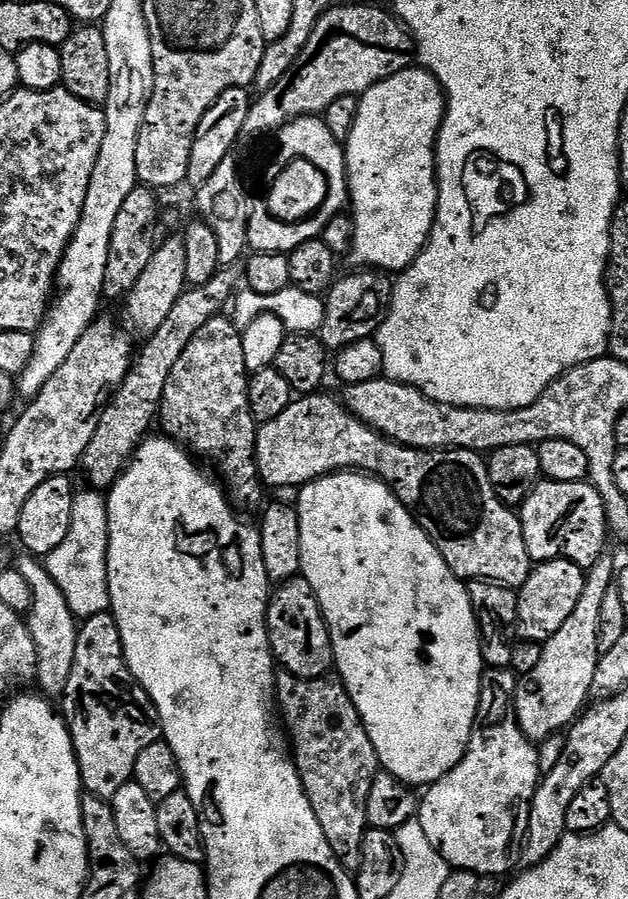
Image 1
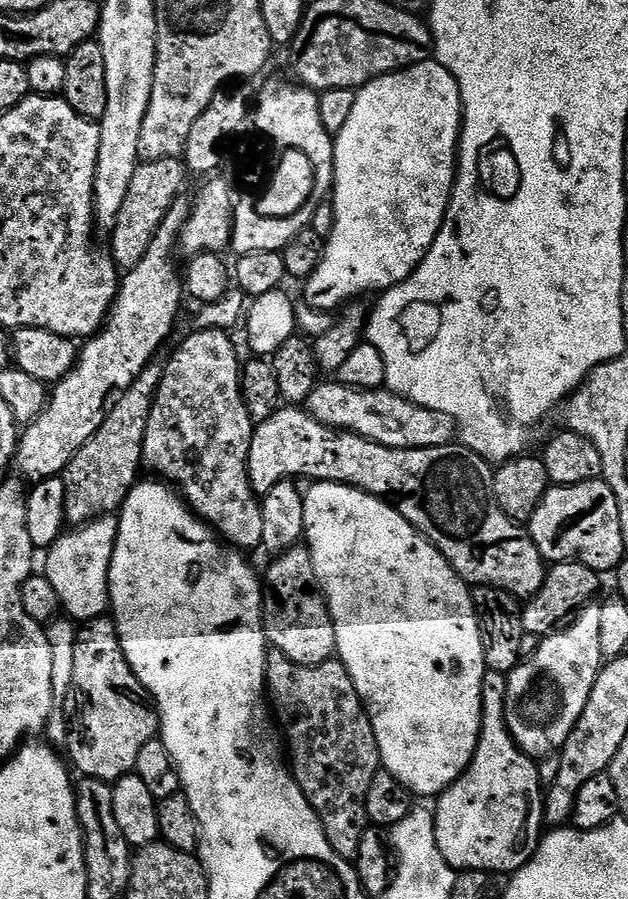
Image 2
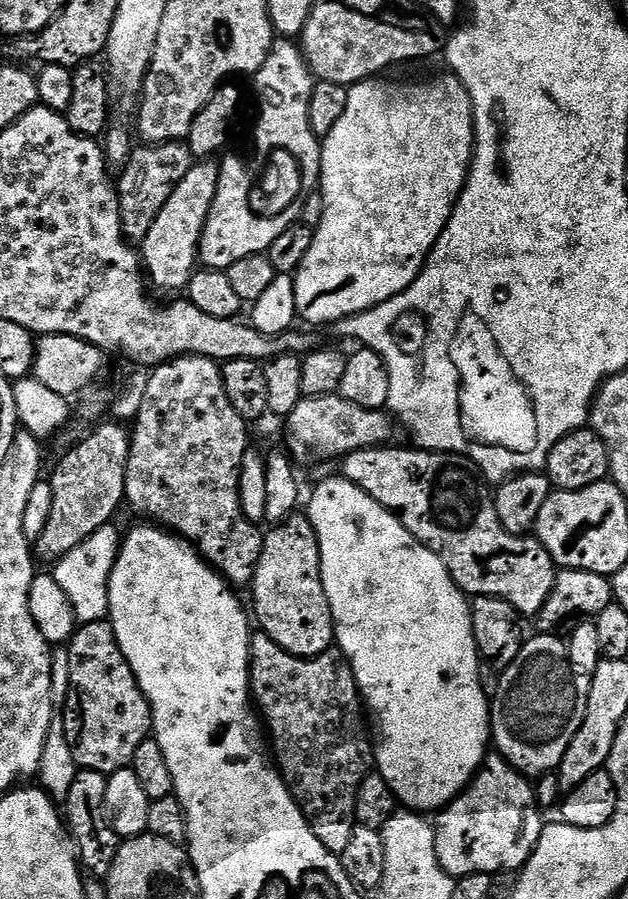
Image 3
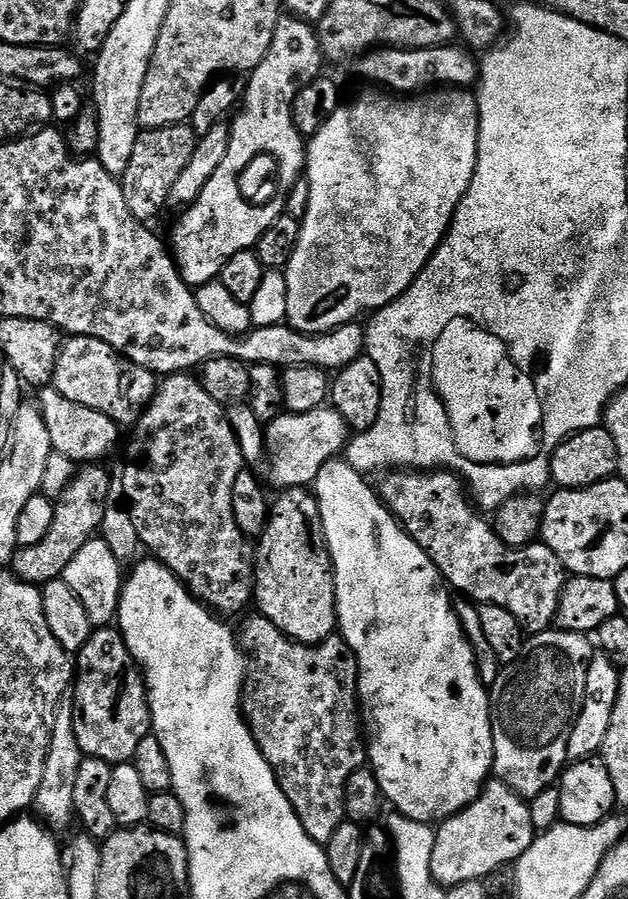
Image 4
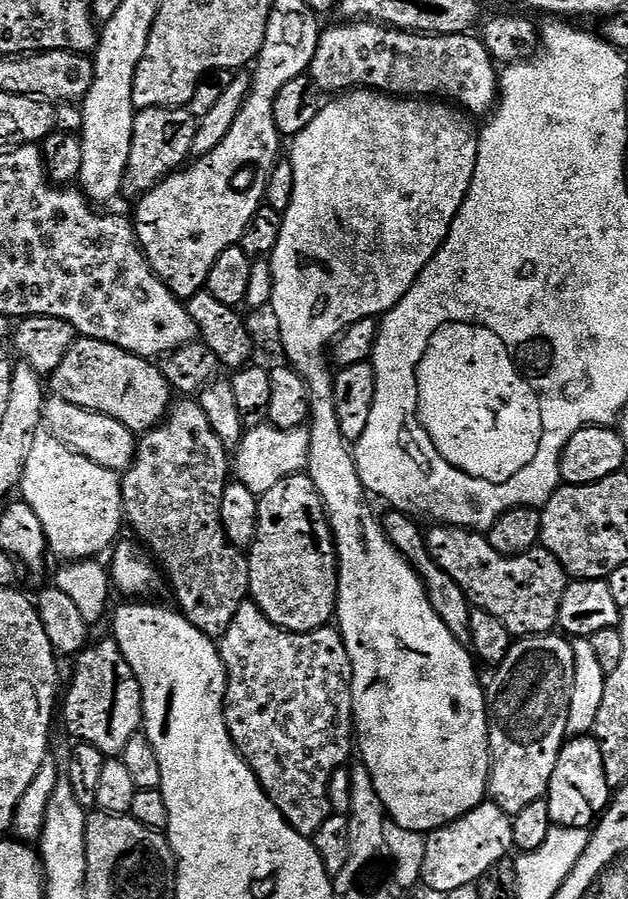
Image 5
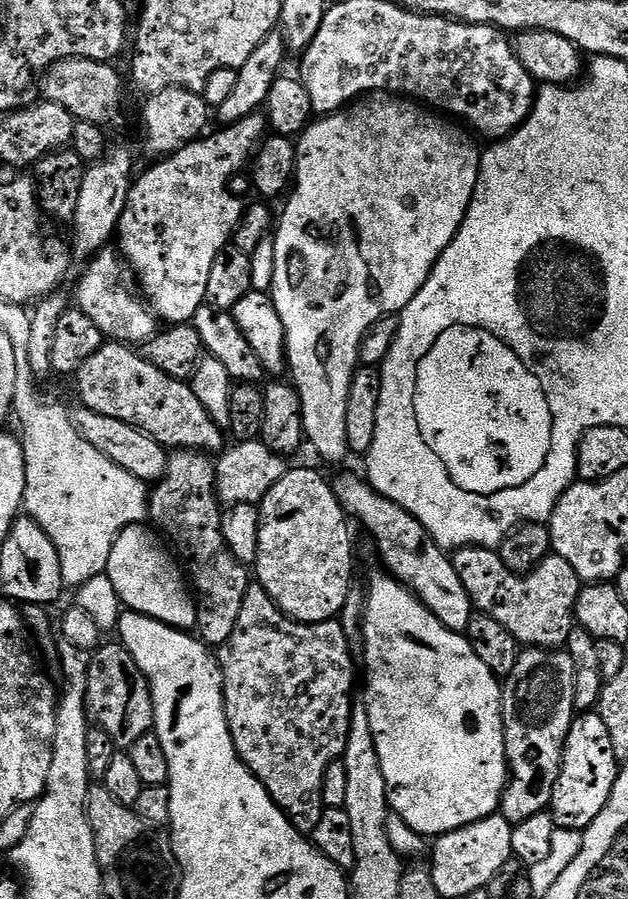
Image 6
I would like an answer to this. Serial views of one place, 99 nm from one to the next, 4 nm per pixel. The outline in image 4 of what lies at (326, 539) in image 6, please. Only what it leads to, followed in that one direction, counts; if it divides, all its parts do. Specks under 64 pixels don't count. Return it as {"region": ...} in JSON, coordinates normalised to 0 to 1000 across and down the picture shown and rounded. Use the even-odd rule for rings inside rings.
{"region":[[[454,543],[444,548],[441,556],[435,555],[430,561],[427,572],[427,583],[420,587],[420,592],[411,597],[411,604],[406,606],[408,615],[408,657],[404,660],[404,672],[412,684],[422,685],[430,692],[436,692],[436,696],[443,696],[443,701],[449,701],[475,716],[495,716],[498,719],[511,716],[514,712],[521,712],[524,707],[537,702],[538,691],[535,687],[535,641],[529,636],[529,617],[522,614],[522,604],[516,597],[516,586],[513,585],[513,572],[510,564],[503,557],[502,551],[490,543]]]}

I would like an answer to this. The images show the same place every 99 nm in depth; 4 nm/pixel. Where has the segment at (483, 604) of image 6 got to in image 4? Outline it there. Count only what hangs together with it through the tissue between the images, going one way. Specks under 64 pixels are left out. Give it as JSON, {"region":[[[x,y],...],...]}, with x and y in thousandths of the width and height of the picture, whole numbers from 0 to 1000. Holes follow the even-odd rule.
{"region":[[[624,523],[613,529],[618,531],[602,538],[605,555],[637,580],[656,601],[672,607],[675,615],[694,627],[702,642],[721,655],[726,653],[729,657],[740,659],[748,666],[758,667],[760,673],[785,672],[812,679],[812,683],[825,687],[836,704],[869,703],[885,694],[889,670],[901,648],[901,633],[889,616],[882,616],[882,612],[871,610],[865,603],[842,605],[839,610],[807,610],[790,596],[788,586],[763,574],[766,571],[748,555],[737,533],[725,525]]]}

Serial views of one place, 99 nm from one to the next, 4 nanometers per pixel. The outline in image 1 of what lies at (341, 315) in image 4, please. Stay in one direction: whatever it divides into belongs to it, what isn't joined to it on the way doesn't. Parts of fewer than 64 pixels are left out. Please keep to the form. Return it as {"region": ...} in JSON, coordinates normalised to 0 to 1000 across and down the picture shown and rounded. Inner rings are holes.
{"region":[[[651,73],[583,100],[572,112],[570,131],[551,157],[562,295],[635,305],[667,287],[694,246],[694,155],[707,135],[707,97],[680,76]]]}

